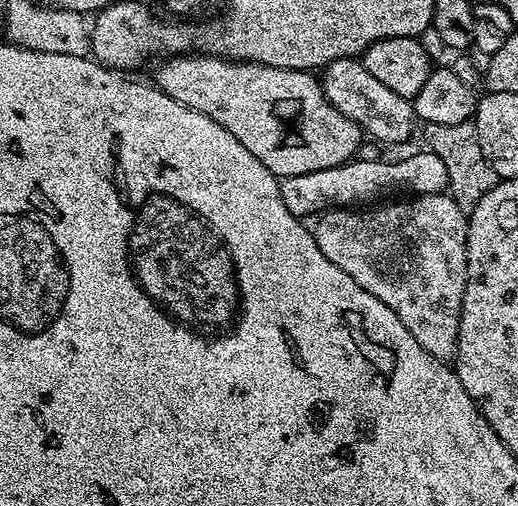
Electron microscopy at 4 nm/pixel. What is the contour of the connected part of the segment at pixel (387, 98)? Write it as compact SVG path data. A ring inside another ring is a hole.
M360 59L336 60L326 64L320 81L331 106L335 106L339 114L347 114L347 118L354 120L368 135L370 132L379 143L401 144L412 134L415 117L411 101L383 86L383 82L378 82L372 74L367 74Z

